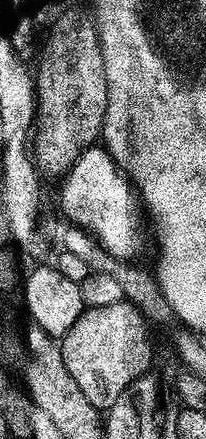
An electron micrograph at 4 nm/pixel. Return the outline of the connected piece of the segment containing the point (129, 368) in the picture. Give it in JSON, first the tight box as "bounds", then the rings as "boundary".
{"bounds":[59,300,153,411],"boundary":[[[124,300],[119,303],[111,303],[107,307],[88,307],[85,312],[71,323],[71,331],[67,331],[65,336],[60,338],[59,348],[63,355],[63,363],[67,371],[71,371],[71,379],[75,379],[79,391],[87,395],[87,399],[99,411],[108,411],[135,383],[135,379],[146,376],[150,372],[149,364],[153,361],[153,345],[149,342],[149,333],[145,330],[147,326],[146,318],[141,316],[141,310],[131,302]]]}

